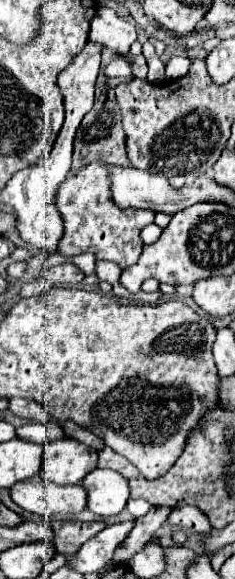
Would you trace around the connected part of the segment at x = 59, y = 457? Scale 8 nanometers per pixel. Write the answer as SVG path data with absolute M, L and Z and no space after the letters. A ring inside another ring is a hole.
M63 438L51 442L43 452L41 476L55 484L79 484L95 468L97 452L91 446L75 438Z

